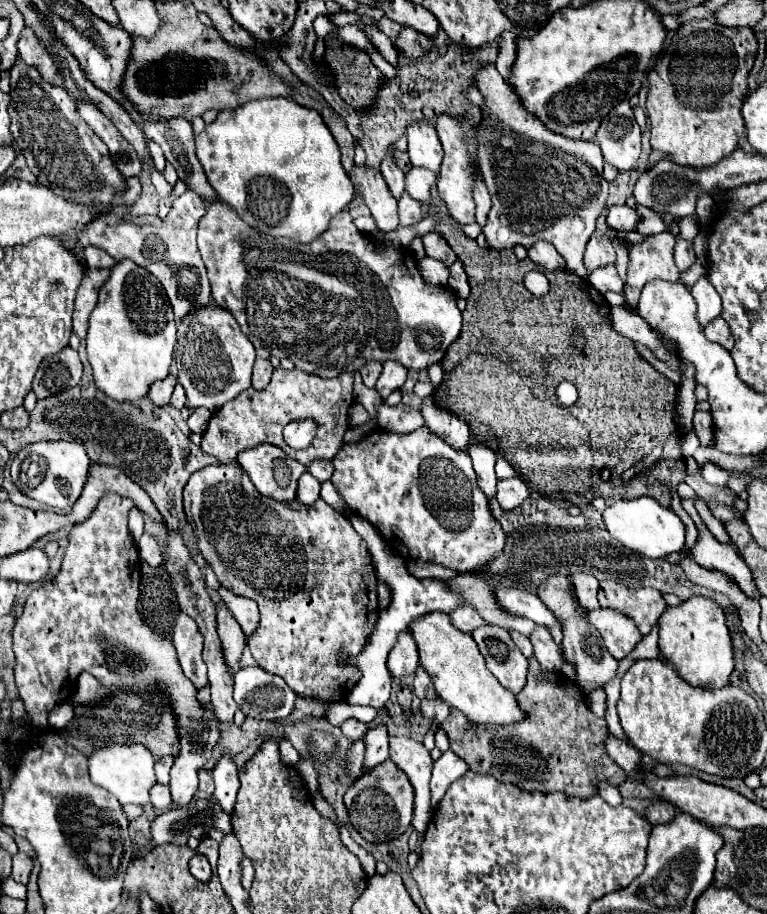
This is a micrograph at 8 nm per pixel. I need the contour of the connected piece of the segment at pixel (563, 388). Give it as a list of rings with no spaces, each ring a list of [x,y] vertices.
[[[562,382],[558,386],[558,400],[564,402],[564,404],[572,404],[576,400],[576,388],[568,382]]]

